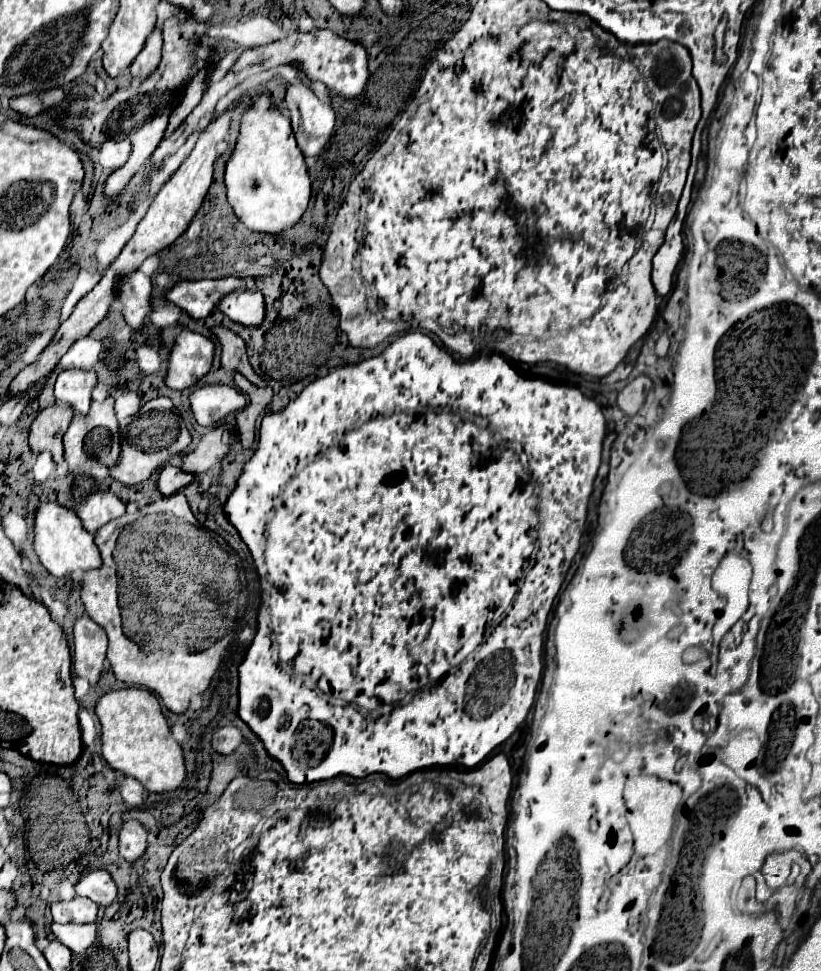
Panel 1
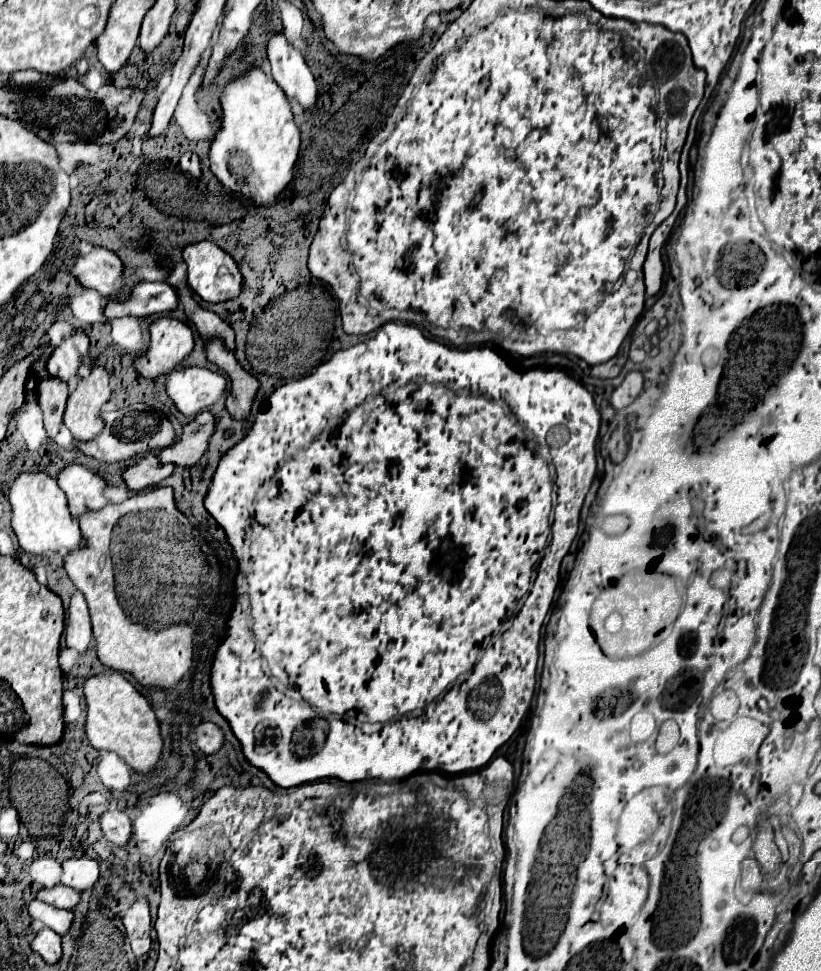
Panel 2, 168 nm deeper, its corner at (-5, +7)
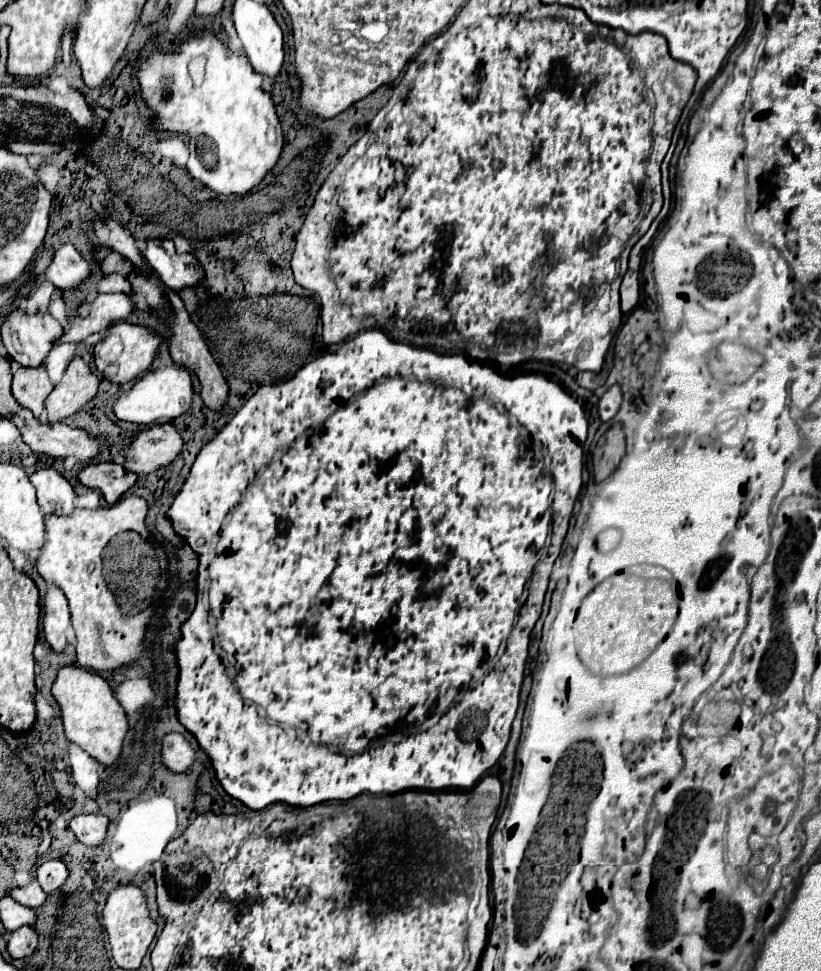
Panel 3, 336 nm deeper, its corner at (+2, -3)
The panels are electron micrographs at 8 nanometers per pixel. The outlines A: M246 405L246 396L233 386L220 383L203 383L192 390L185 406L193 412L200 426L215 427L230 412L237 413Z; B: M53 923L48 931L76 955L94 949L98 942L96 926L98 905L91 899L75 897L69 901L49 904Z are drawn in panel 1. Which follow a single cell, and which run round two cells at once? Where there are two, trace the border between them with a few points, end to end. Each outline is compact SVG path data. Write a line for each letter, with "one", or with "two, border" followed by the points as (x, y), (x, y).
A: one
B: two, border (53, 922), (74, 922), (94, 924)

